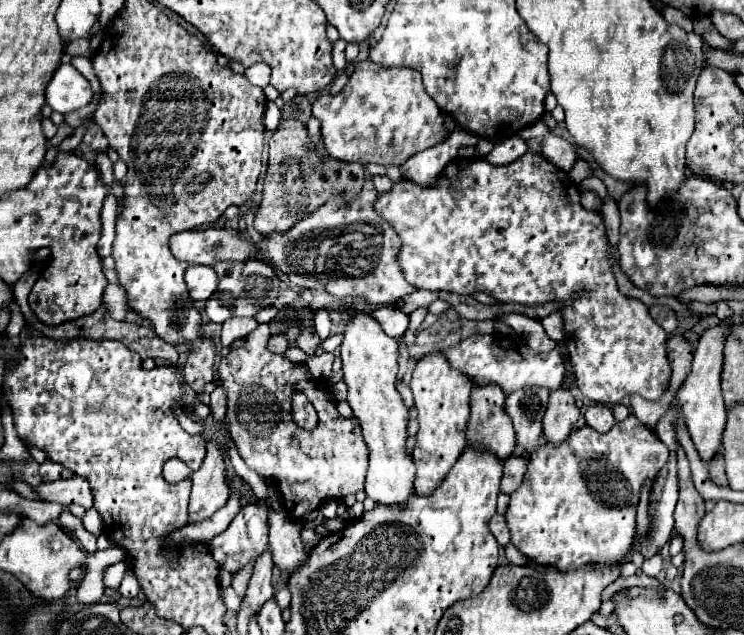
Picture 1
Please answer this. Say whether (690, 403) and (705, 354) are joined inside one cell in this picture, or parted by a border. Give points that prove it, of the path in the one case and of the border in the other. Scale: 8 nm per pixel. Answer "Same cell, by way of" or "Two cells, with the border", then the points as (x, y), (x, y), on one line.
Same cell, by way of (704, 380)

